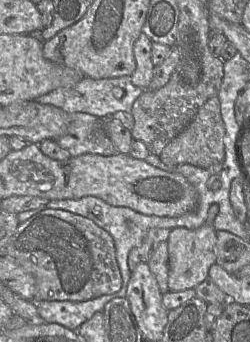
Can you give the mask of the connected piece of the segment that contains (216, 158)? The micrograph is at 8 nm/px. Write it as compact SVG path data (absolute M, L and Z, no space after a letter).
M218 96L209 98L199 108L189 125L162 150L159 158L167 166L191 164L200 168L209 168L222 163L225 158L225 125L221 117Z

